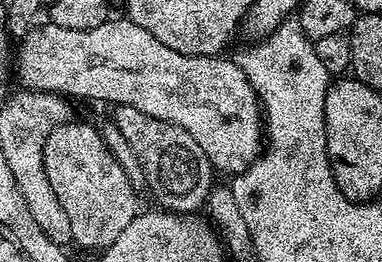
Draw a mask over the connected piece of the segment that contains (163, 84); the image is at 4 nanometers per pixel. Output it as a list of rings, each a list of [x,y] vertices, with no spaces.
[[[111,17],[103,25],[95,25],[95,29],[63,29],[49,21],[46,22],[46,27],[39,28],[38,26],[30,31],[25,39],[20,40],[18,47],[21,48],[17,51],[17,79],[22,83],[20,86],[24,90],[50,91],[52,95],[72,97],[74,100],[76,100],[75,98],[102,99],[105,103],[113,103],[112,105],[117,107],[139,109],[151,117],[159,117],[159,121],[179,125],[179,129],[187,129],[187,133],[191,133],[191,137],[195,137],[195,141],[199,141],[199,149],[203,149],[203,153],[207,153],[207,161],[212,165],[214,172],[226,171],[226,176],[229,177],[240,175],[242,171],[246,171],[256,161],[263,150],[263,112],[255,89],[243,73],[240,62],[233,60],[232,63],[231,60],[225,59],[226,57],[221,55],[181,55],[175,49],[163,45],[163,41],[155,41],[155,37],[151,37],[151,33],[147,33],[147,29],[135,25],[135,21],[131,21],[127,17],[121,17],[121,19]]]

